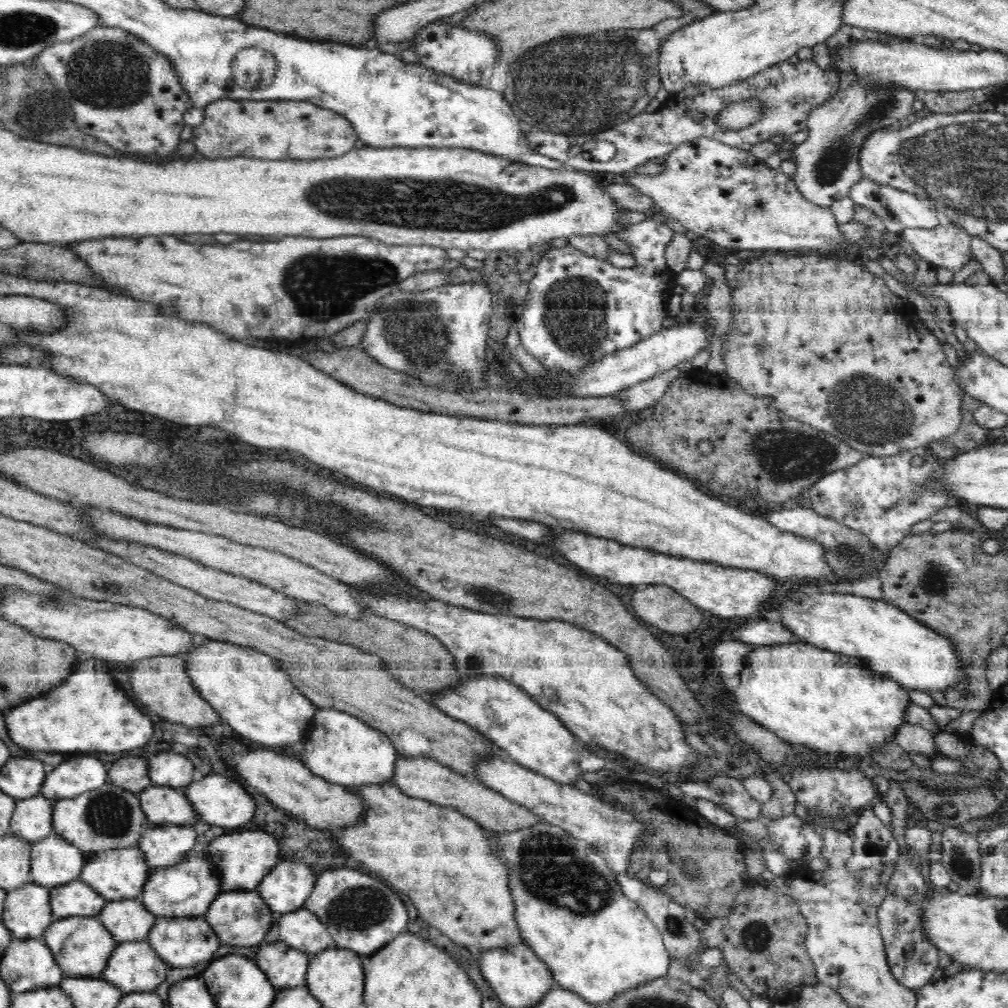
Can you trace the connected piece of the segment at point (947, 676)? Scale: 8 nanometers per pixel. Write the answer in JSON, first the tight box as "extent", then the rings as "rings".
{"extent":[780,591,962,691],"rings":[[[834,591],[810,596],[790,592],[788,596],[786,606],[780,608],[782,625],[806,643],[843,656],[866,659],[873,671],[899,682],[906,690],[944,691],[953,688],[962,678],[960,659],[952,643],[884,599]]]}

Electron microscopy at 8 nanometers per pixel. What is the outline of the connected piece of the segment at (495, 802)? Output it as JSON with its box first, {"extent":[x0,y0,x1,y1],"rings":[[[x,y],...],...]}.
{"extent":[392,757,541,832],"rings":[[[399,757],[392,776],[392,784],[412,798],[422,799],[430,803],[450,809],[456,809],[462,816],[474,820],[481,827],[495,832],[512,832],[518,828],[532,828],[541,820],[526,807],[514,803],[488,786],[477,782],[473,777],[462,776],[457,771],[440,763],[436,759],[424,757]]]}

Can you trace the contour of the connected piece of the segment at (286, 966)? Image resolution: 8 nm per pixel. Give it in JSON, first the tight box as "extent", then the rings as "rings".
{"extent":[256,940,308,990],"rings":[[[282,940],[262,946],[256,956],[258,966],[268,977],[272,986],[281,990],[289,987],[306,987],[308,955],[289,947]]]}

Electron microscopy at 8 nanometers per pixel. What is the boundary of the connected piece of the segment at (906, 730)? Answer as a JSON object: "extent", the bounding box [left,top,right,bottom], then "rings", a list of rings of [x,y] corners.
{"extent":[894,723,942,759],"rings":[[[907,723],[896,730],[894,741],[908,754],[917,754],[936,759],[942,756],[937,750],[934,734],[924,727]]]}

